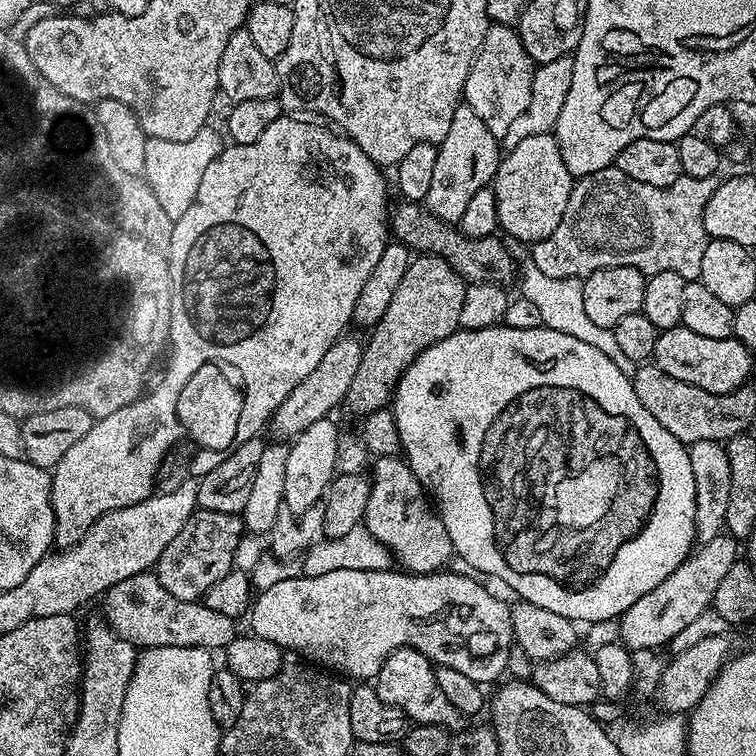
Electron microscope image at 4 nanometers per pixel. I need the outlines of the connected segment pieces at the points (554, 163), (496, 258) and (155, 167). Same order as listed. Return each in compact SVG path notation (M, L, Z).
M552 132L522 138L518 146L507 149L490 185L496 196L498 225L502 232L504 228L503 235L527 242L550 238L558 230L562 214L566 214L573 183L574 177L566 170L566 162L562 162L562 150Z
M400 202L390 212L390 232L399 243L416 254L441 256L466 282L490 282L491 284L511 285L518 276L518 264L512 261L505 241L493 234L486 238L468 239L460 233L459 227L439 220L429 213L420 202Z
M212 126L198 130L198 134L194 134L194 138L186 142L145 139L146 162L142 176L148 181L150 190L154 190L154 198L158 198L162 210L166 210L172 221L182 218L182 214L190 210L190 206L196 201L198 185L202 183L202 174L206 174L206 166L210 166L210 162L218 158L221 150L220 136Z

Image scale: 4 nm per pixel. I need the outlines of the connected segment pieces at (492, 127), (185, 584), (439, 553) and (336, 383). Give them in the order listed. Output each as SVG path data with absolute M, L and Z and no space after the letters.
M489 23L482 46L470 66L470 74L464 83L463 103L482 122L486 122L486 130L497 138L503 138L506 130L530 106L530 86L534 65L530 54L526 54L526 46L522 46L519 31L507 24Z
M197 508L186 526L178 530L174 542L162 550L154 569L158 582L162 582L162 587L174 594L174 598L182 598L182 602L203 601L206 590L210 590L214 582L234 571L235 551L245 533L241 515L218 514L218 510Z
M378 456L371 461L372 472L370 479L372 489L370 500L366 502L366 510L362 521L363 527L368 529L369 534L378 538L388 547L395 563L405 572L439 572L451 561L454 553L450 534L446 534L446 526L442 522L439 511L434 507L433 501L426 495L425 485L412 473L408 461L400 456Z
M345 334L336 340L334 346L326 350L326 358L322 358L322 362L318 362L318 366L314 366L314 370L310 370L310 374L302 378L298 386L294 386L294 390L282 402L282 406L278 406L278 410L272 414L270 432L272 428L273 434L276 435L273 437L295 438L319 419L331 417L332 411L339 404L341 407L345 403L350 382L354 382L354 374L358 374L358 362L362 362L363 353L363 343L359 339L356 341L351 334Z

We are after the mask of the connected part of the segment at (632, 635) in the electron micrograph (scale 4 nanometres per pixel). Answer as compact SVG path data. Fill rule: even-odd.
M721 534L718 538L710 538L710 542L700 544L682 561L678 570L670 574L654 590L642 594L634 606L630 606L618 618L619 643L633 653L639 654L647 648L660 648L680 636L704 611L712 608L714 594L718 594L718 585L729 572L730 566L738 562L736 556L737 541L731 535Z

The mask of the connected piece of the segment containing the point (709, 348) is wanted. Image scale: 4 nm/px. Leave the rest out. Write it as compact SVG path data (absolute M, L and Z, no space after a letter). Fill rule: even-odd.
M677 326L661 331L652 360L666 370L670 378L690 382L690 386L698 386L698 390L710 390L710 394L730 394L749 383L748 375L752 372L754 356L735 338L705 338L703 334L694 334L694 330Z

